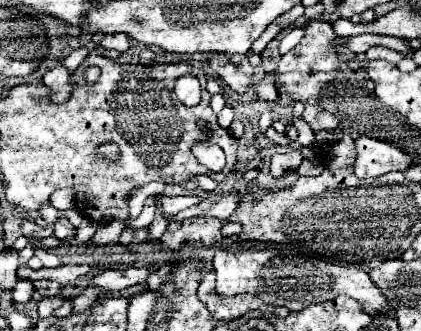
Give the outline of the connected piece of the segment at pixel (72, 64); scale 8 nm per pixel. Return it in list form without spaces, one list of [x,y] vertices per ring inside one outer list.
[[[80,47],[80,49],[72,51],[68,57],[64,57],[64,59],[62,59],[62,65],[72,73],[72,71],[76,71],[76,69],[78,69],[78,65],[86,59],[86,55],[88,55],[86,47]]]

